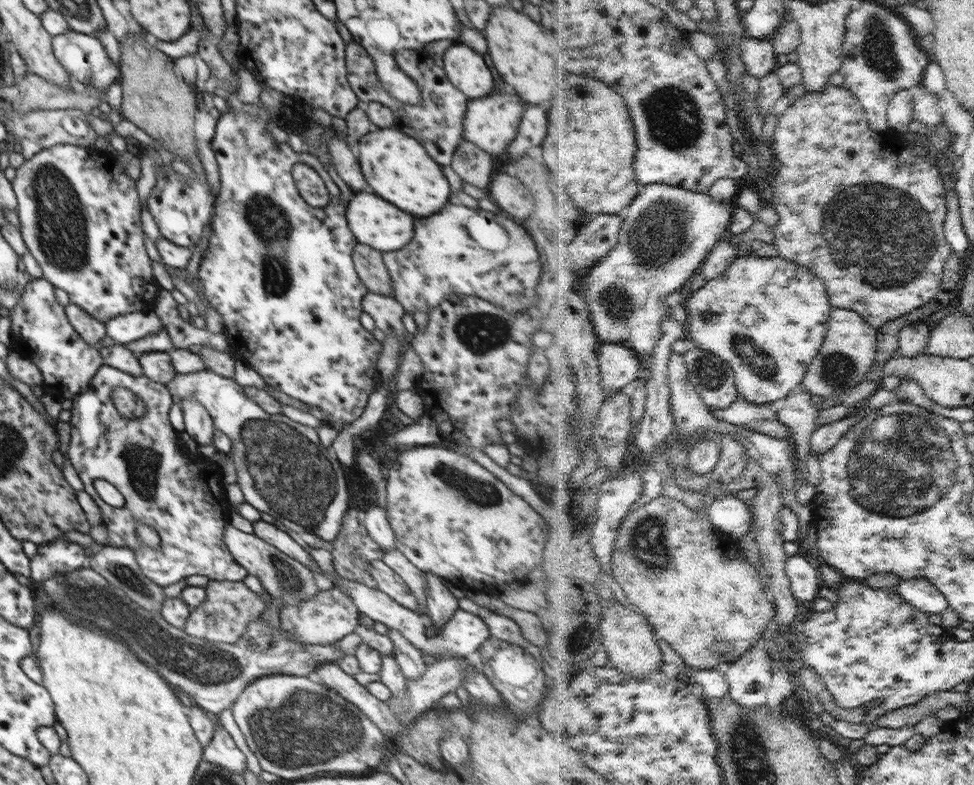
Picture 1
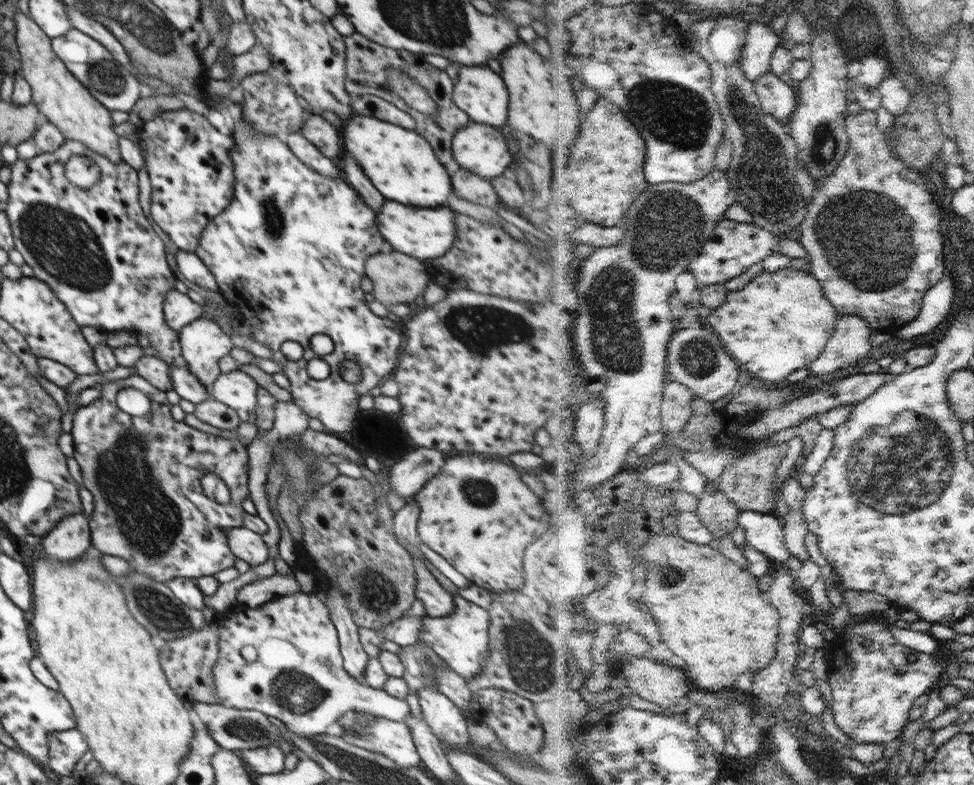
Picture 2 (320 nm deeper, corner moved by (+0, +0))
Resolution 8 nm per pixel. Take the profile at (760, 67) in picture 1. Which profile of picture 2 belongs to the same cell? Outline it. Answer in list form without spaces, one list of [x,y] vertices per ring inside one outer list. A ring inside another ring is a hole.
[[[774,70],[762,76],[756,85],[765,111],[790,127],[793,113],[798,110],[799,105],[794,85],[786,84]]]

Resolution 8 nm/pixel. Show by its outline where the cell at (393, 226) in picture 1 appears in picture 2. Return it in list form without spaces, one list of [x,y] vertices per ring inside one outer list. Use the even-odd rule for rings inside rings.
[[[388,200],[376,220],[388,249],[403,252],[421,261],[444,256],[456,240],[454,212],[448,208],[412,208]]]

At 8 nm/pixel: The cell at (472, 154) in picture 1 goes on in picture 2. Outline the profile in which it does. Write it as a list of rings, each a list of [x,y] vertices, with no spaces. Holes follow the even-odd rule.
[[[462,168],[452,176],[452,186],[458,196],[468,198],[472,203],[491,209],[501,204],[490,179],[466,172]]]

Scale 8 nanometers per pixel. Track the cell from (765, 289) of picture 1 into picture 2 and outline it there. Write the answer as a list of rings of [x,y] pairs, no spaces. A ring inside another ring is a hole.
[[[791,266],[778,272],[764,270],[743,289],[730,292],[728,302],[722,308],[713,310],[707,320],[740,366],[772,386],[784,385],[793,372],[809,367],[820,359],[842,317],[819,278],[813,272],[800,271]]]

